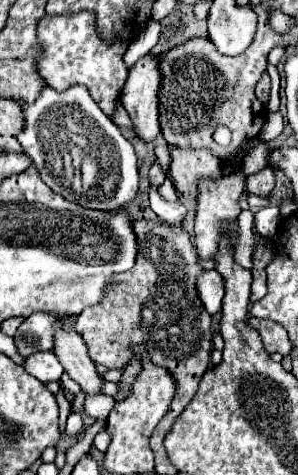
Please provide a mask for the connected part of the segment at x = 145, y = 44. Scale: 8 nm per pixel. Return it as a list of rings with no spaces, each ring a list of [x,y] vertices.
[[[149,23],[149,27],[129,45],[129,49],[123,55],[123,63],[127,65],[127,69],[131,69],[141,57],[145,57],[153,49],[159,35],[161,35],[161,25],[159,23]]]

